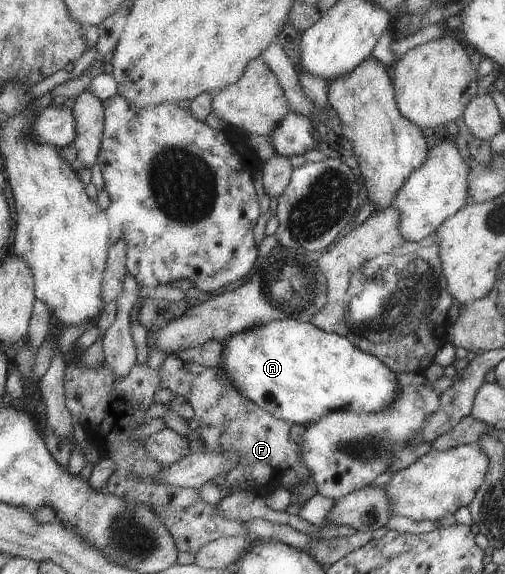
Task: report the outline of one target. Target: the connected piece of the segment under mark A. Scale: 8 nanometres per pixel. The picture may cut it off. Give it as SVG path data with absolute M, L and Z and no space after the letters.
M281 319L273 321L263 326L256 326L248 331L236 332L232 336L228 336L222 342L222 354L220 354L220 368L226 372L226 376L230 379L230 384L239 390L246 399L257 404L261 410L268 411L273 418L281 419L282 421L292 424L310 425L322 419L322 416L327 416L330 412L336 410L353 411L357 414L372 415L388 409L397 398L401 387L396 383L396 374L390 371L380 359L373 355L362 353L357 347L354 347L344 336L336 335L335 333L328 333L313 326L310 322L299 322L297 319Z

